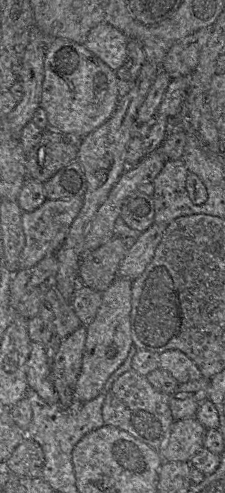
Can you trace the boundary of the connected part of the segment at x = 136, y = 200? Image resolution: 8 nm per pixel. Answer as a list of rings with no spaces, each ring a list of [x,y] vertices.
[[[140,191],[130,194],[122,205],[120,217],[130,228],[140,234],[145,232],[154,224],[153,198]]]

